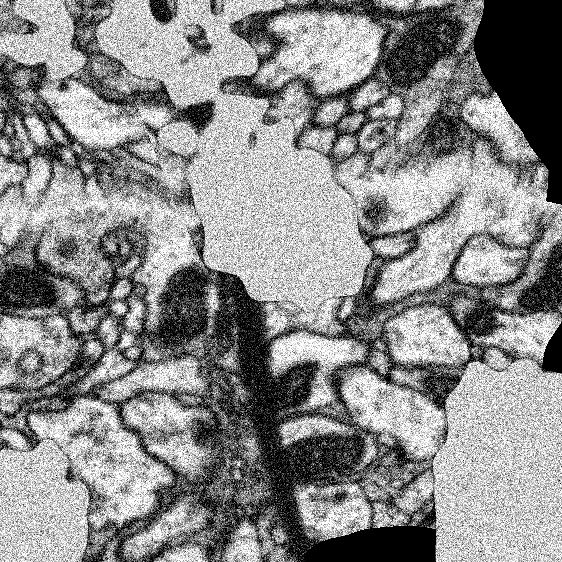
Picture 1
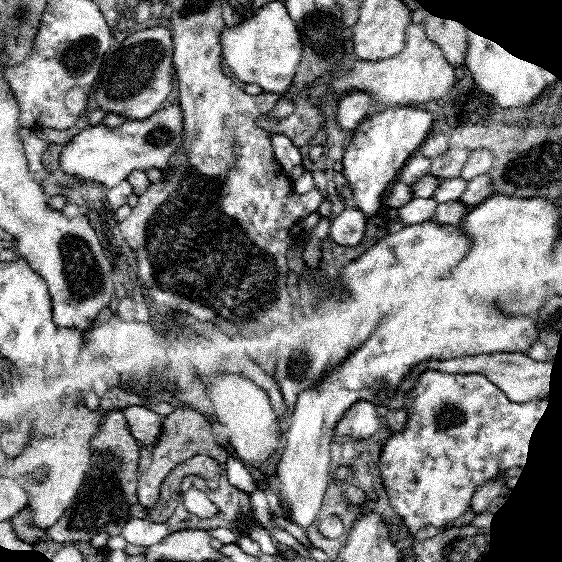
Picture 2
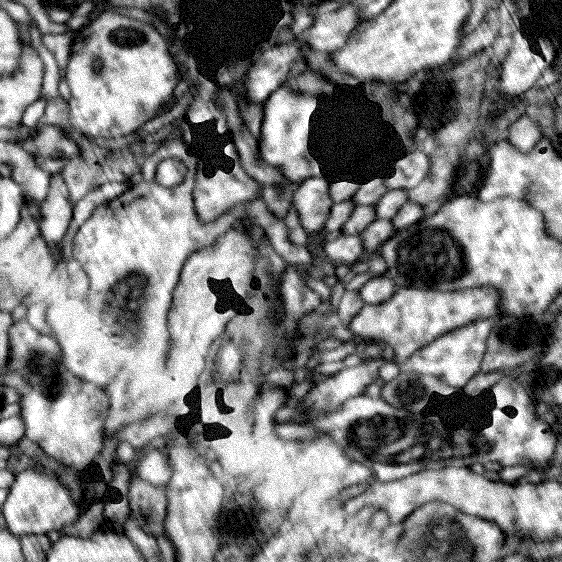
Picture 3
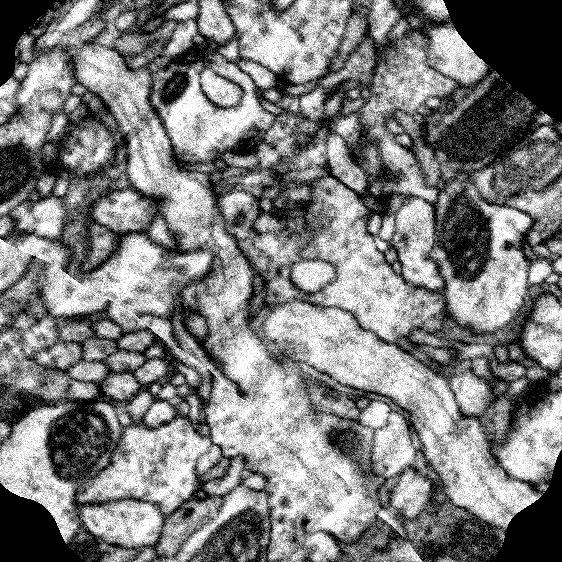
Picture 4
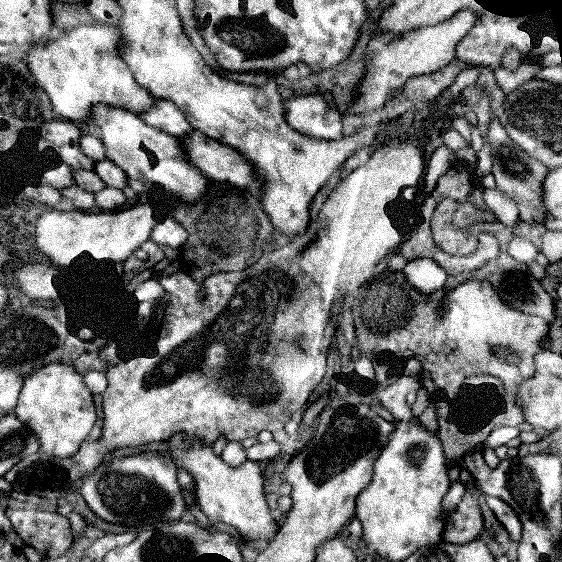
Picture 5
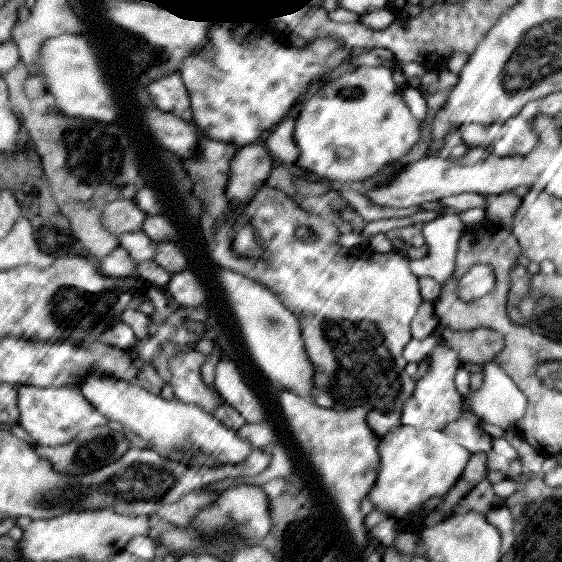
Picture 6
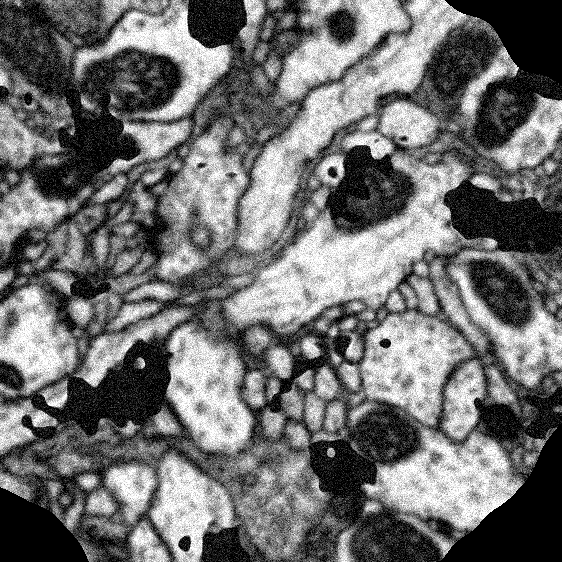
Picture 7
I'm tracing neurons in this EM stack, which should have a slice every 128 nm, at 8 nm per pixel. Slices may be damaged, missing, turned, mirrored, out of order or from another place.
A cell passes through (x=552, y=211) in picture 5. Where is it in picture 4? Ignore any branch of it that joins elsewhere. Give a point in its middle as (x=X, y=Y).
(x=453, y=51)

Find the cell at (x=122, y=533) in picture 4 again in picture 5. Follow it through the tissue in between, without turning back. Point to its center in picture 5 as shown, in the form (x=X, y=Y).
(x=54, y=404)

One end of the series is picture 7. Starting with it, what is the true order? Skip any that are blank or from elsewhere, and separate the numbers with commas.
7, 4, 3, 6, 1, 2, 5

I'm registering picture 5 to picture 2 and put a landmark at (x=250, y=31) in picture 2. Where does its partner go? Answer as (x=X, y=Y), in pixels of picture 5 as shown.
(x=47, y=417)

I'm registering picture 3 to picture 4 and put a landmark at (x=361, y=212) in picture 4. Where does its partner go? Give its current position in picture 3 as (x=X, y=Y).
(x=78, y=256)

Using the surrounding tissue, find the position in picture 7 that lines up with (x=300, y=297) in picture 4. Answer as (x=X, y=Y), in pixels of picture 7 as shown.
(x=215, y=243)

